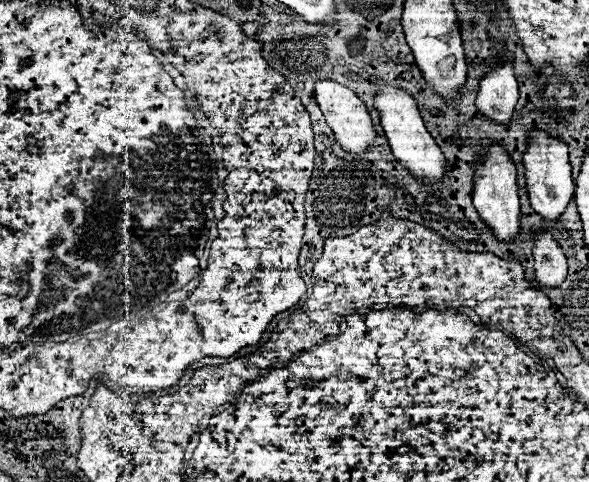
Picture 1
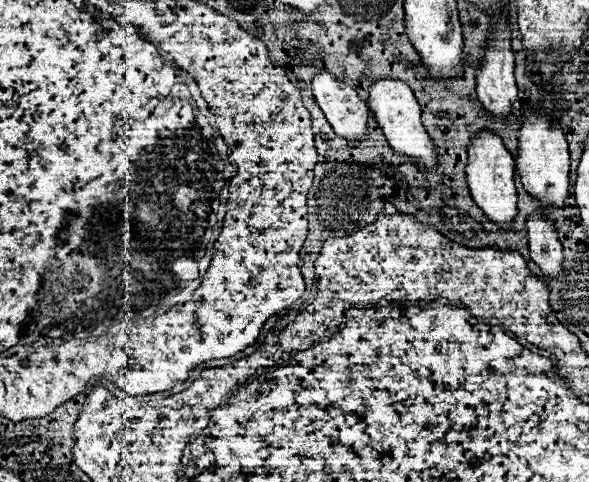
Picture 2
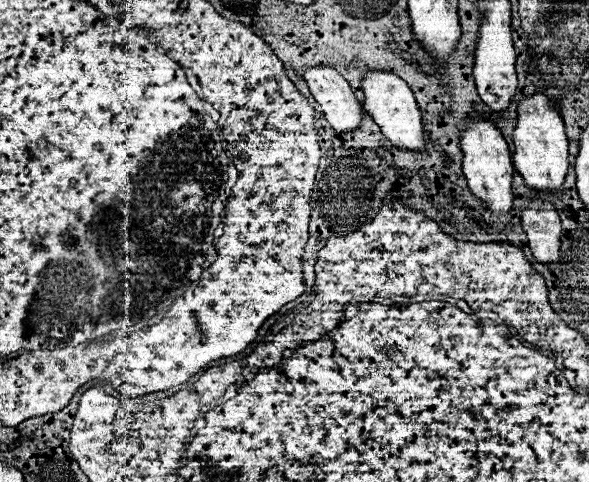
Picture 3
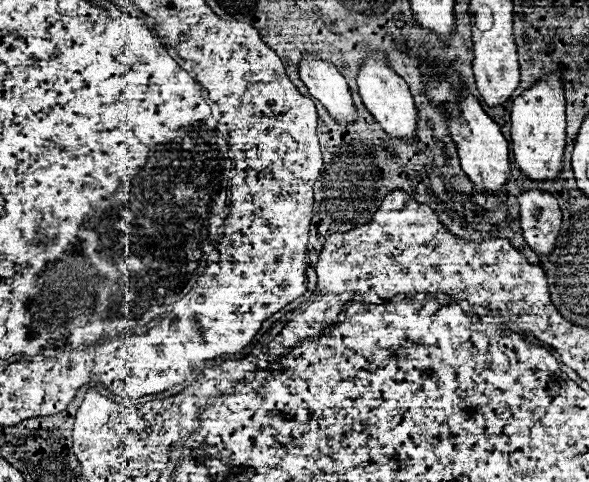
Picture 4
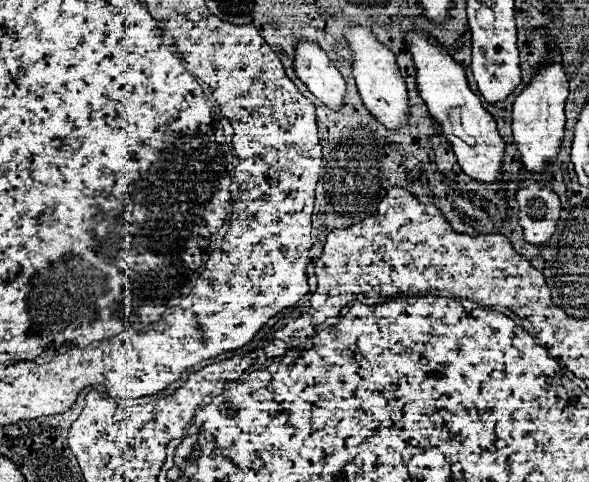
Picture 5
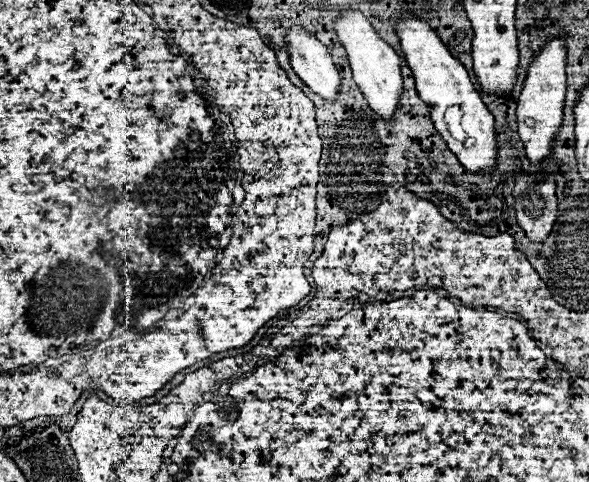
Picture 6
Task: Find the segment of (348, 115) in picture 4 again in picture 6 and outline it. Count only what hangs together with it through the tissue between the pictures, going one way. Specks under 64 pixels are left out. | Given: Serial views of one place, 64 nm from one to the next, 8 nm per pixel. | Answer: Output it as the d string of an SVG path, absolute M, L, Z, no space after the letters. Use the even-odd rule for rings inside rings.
M292 26L288 32L288 52L292 70L312 92L324 100L338 98L342 78L324 44L300 26Z

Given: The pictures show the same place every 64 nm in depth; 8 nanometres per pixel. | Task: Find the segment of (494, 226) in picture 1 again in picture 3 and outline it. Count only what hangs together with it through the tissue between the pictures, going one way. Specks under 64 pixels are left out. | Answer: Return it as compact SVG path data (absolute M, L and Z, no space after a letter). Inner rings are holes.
M488 120L470 122L470 128L462 134L460 142L464 152L464 176L466 176L468 188L476 198L480 198L486 204L486 208L492 214L508 214L514 204L514 194L512 194L514 166L512 166L510 150L500 130Z

